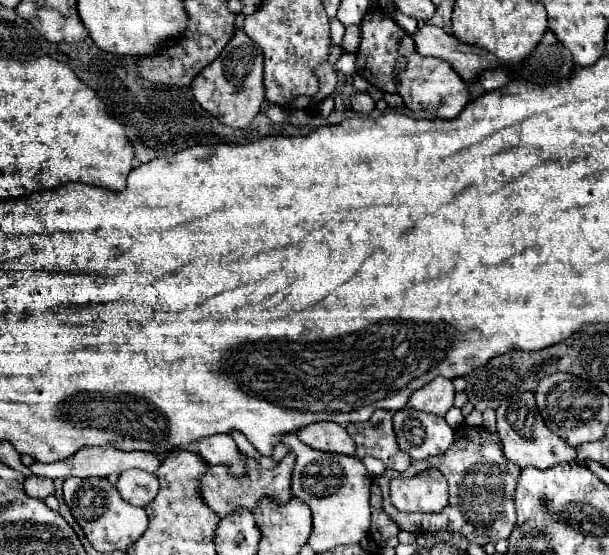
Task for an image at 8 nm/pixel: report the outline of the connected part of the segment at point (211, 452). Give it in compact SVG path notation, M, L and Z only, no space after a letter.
M213 434L197 442L199 456L209 464L223 464L229 468L229 474L233 478L241 478L247 474L245 460L241 458L241 452L235 444L235 440L229 434Z

